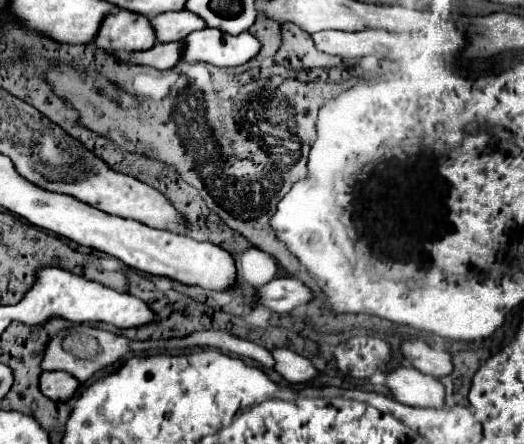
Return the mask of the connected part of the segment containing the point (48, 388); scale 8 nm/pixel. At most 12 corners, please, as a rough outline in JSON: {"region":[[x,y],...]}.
{"region":[[63,371],[41,375],[41,393],[69,401],[79,381]]}

